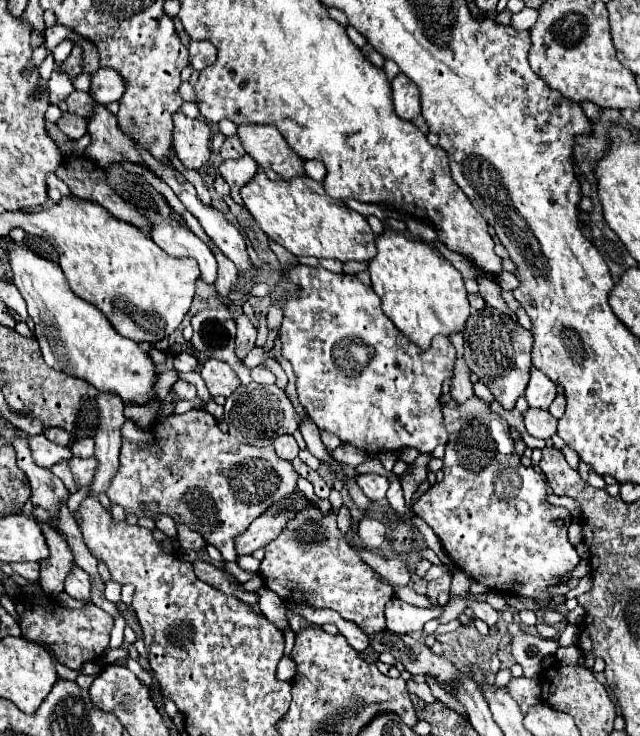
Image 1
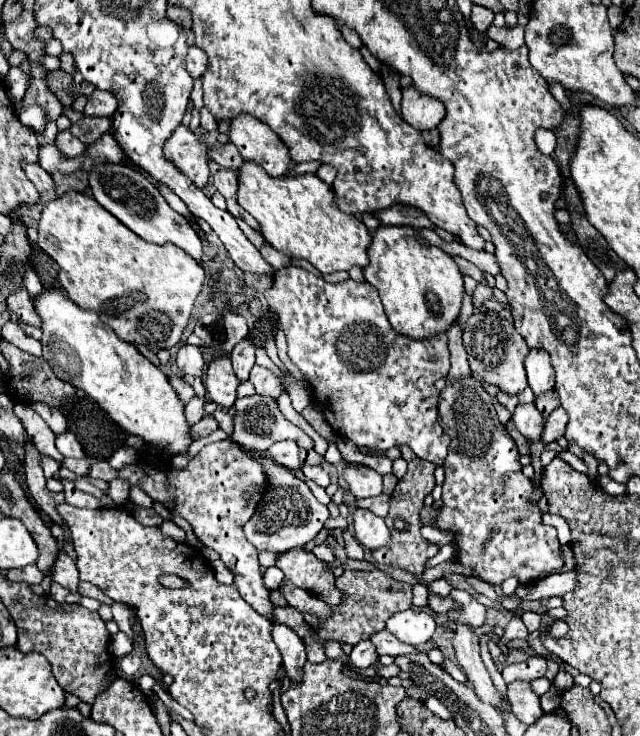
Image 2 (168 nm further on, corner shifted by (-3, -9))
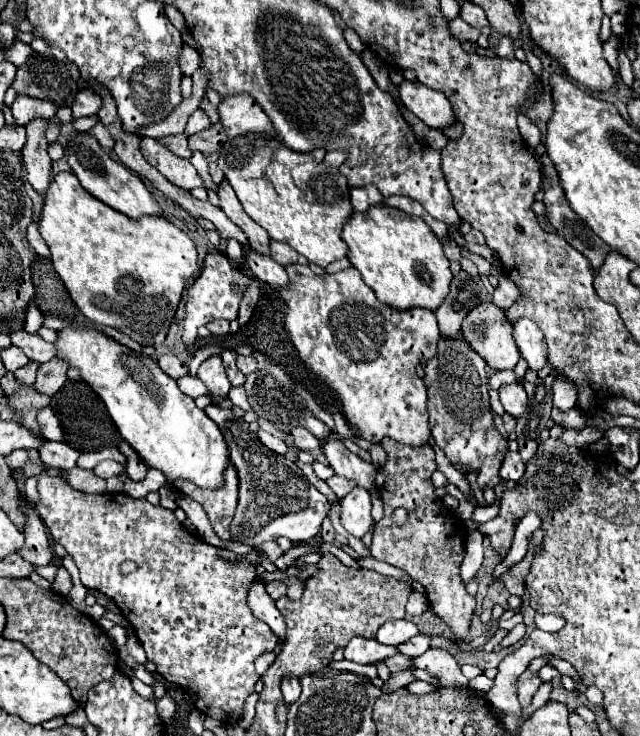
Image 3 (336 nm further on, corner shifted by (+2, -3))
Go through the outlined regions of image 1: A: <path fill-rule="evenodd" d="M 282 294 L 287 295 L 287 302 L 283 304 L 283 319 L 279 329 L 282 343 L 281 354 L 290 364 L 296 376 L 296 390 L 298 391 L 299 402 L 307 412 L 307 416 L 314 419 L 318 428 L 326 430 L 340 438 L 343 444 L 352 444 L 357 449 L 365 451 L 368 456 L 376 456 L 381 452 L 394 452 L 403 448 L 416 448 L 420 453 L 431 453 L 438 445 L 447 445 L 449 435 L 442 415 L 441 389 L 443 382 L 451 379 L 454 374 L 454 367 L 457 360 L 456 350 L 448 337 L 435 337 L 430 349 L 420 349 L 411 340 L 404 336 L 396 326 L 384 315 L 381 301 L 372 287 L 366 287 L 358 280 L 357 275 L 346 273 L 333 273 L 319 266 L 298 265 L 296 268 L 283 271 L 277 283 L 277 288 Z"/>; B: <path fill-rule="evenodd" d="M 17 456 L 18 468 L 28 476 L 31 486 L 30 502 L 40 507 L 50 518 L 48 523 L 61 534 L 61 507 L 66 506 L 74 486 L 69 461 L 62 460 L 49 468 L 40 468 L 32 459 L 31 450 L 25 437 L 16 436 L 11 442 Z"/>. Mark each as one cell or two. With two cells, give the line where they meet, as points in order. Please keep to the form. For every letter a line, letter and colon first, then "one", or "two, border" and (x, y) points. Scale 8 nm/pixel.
A: one
B: two, border (48, 469), (59, 479), (70, 488)

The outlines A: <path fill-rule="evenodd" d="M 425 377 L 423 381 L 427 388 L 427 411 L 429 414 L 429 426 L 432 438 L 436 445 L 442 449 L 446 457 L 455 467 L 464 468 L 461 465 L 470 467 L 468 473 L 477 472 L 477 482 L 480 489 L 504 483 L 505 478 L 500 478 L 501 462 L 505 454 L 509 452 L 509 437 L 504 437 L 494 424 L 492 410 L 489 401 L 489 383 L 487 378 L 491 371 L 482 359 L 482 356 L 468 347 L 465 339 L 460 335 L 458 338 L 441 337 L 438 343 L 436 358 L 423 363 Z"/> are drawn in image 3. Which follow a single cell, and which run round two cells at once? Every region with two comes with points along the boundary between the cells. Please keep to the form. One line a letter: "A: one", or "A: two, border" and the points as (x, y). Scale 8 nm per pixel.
A: one

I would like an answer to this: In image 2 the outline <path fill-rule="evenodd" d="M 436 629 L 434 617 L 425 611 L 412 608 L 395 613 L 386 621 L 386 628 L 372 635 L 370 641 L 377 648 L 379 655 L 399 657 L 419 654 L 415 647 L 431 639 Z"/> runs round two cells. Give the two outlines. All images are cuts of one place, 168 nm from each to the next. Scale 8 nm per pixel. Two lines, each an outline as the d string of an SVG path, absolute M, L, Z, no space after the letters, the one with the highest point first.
M410 608L389 617L386 621L386 629L398 641L419 647L431 639L436 629L436 622L429 613Z
M388 629L372 635L370 641L377 648L379 655L390 655L391 657L399 657L402 655L419 654L420 651L412 645L398 641Z

